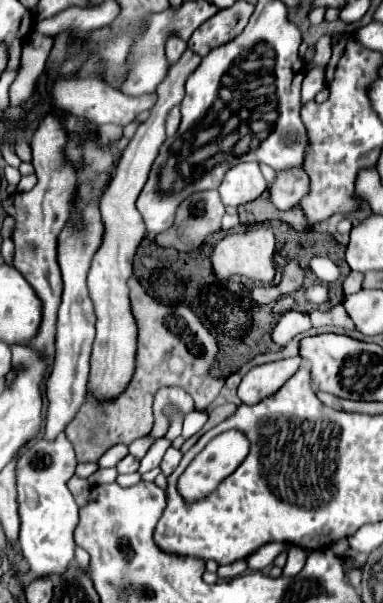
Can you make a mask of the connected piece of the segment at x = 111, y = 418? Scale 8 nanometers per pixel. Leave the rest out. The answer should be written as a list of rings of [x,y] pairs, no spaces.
[[[130,278],[128,286],[130,286],[132,310],[138,322],[136,372],[126,392],[120,394],[116,400],[100,406],[88,396],[76,418],[66,428],[66,438],[72,442],[78,462],[98,462],[108,448],[116,444],[130,444],[132,440],[150,434],[154,424],[152,414],[154,394],[162,386],[180,386],[180,372],[182,372],[182,388],[194,398],[198,412],[204,412],[216,400],[216,396],[224,386],[224,378],[210,376],[210,370],[218,354],[218,342],[204,328],[198,316],[186,304],[166,306],[154,300],[136,278]]]

